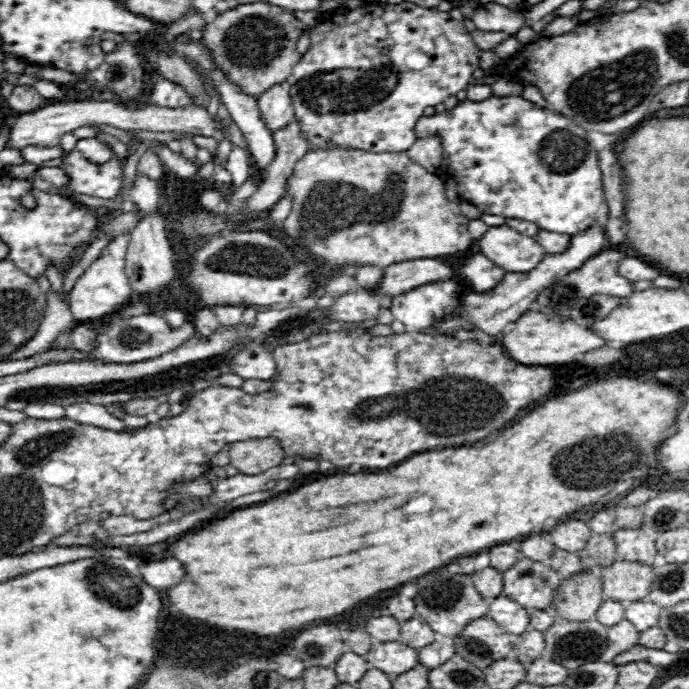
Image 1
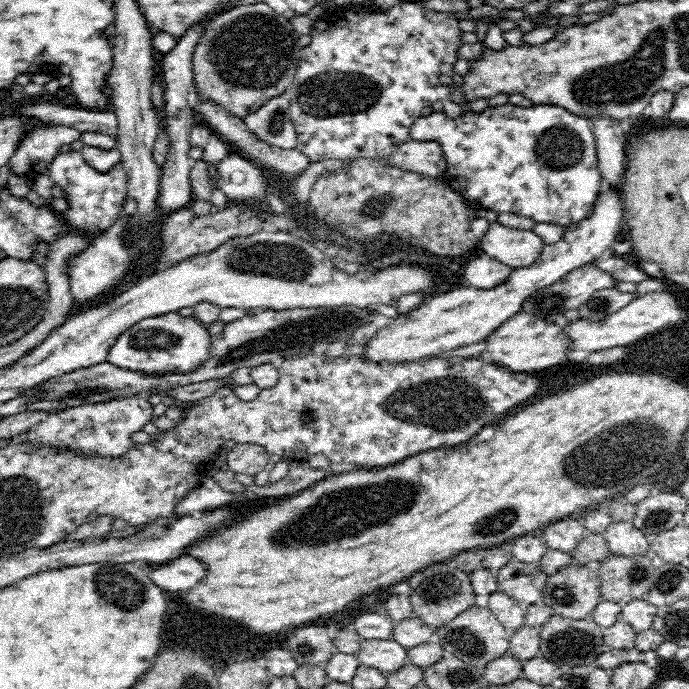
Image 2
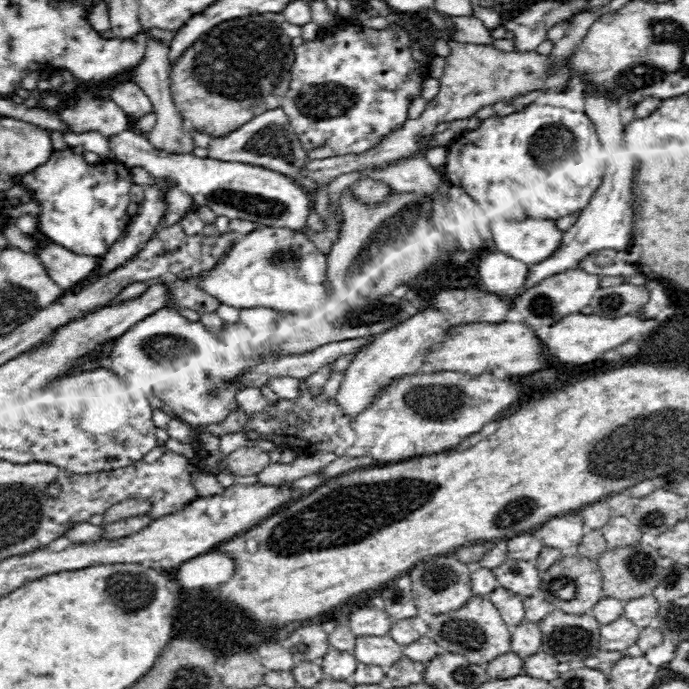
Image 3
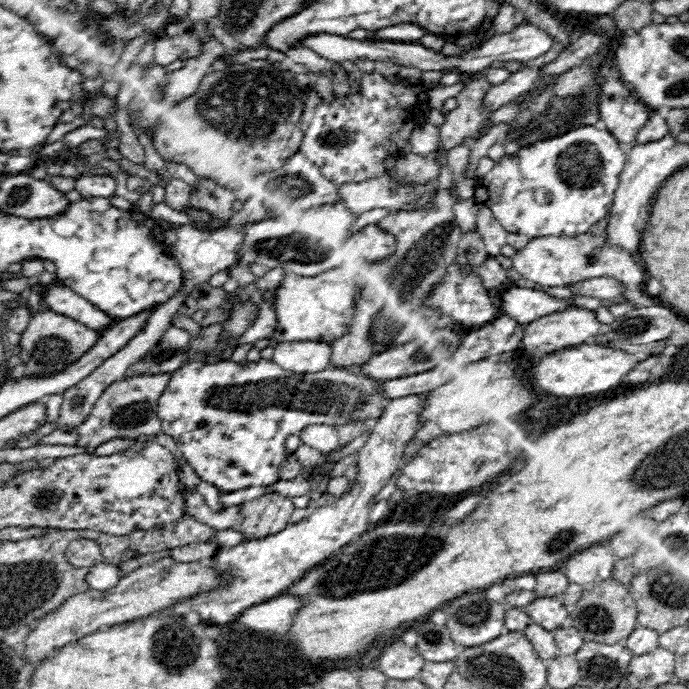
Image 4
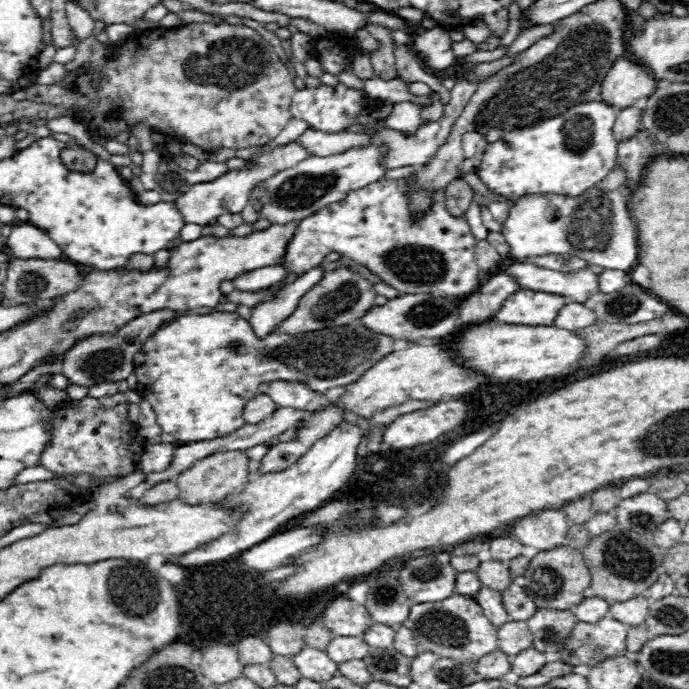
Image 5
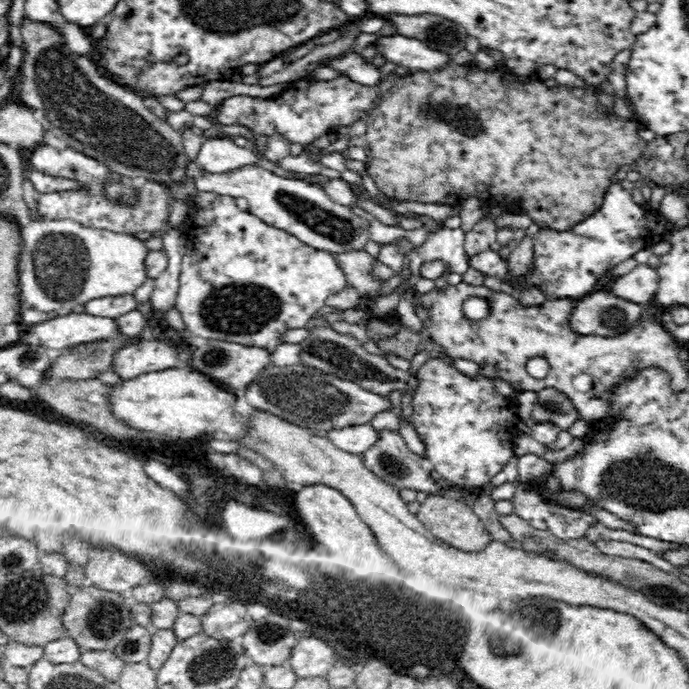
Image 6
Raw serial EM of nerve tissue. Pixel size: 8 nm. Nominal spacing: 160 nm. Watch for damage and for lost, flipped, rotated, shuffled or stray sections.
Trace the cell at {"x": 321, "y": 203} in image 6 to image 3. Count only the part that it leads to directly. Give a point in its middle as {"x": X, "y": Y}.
{"x": 241, "y": 192}

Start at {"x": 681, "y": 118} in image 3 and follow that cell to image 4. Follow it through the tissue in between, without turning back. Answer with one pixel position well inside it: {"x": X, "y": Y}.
{"x": 647, "y": 165}

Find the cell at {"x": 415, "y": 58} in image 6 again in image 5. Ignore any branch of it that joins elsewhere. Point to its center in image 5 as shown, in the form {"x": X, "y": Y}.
{"x": 339, "y": 20}

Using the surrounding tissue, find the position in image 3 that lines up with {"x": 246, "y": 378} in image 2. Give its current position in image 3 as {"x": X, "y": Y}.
{"x": 251, "y": 376}

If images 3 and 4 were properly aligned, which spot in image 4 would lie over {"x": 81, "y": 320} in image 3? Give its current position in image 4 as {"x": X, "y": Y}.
{"x": 116, "y": 373}

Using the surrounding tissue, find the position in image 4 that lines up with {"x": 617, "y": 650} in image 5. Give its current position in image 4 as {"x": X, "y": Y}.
{"x": 663, "y": 679}

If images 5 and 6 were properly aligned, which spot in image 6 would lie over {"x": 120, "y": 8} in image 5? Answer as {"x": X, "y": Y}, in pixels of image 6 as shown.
{"x": 536, "y": 51}

